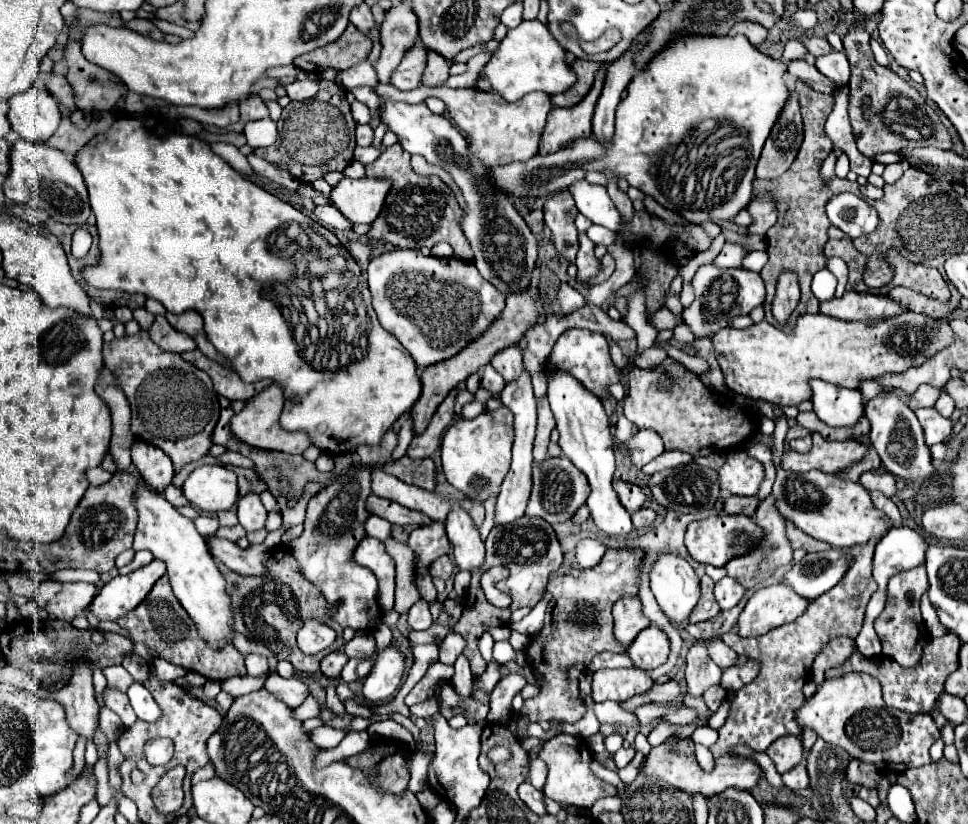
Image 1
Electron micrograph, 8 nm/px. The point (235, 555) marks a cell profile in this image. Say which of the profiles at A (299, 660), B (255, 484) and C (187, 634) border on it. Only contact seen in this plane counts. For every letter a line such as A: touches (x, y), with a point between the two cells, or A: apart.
A: touches (251, 576)
B: apart
C: apart

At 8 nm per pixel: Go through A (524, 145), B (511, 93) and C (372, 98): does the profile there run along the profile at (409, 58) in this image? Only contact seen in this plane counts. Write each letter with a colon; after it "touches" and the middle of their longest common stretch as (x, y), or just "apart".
A: touches (402, 89)
B: apart
C: apart

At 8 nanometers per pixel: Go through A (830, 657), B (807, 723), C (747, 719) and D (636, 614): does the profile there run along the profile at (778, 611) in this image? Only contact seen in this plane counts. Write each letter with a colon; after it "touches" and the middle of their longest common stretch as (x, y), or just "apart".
A: apart
B: apart
C: touches (771, 629)
D: apart

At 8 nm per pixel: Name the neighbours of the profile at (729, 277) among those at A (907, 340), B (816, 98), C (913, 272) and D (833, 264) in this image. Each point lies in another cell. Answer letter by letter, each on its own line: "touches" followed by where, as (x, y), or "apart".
A: touches (719, 330)
B: touches (764, 287)
C: apart
D: apart

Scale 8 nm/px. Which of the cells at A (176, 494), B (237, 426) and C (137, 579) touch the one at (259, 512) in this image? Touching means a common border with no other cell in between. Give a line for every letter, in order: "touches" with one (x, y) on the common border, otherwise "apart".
A: apart
B: apart
C: apart

